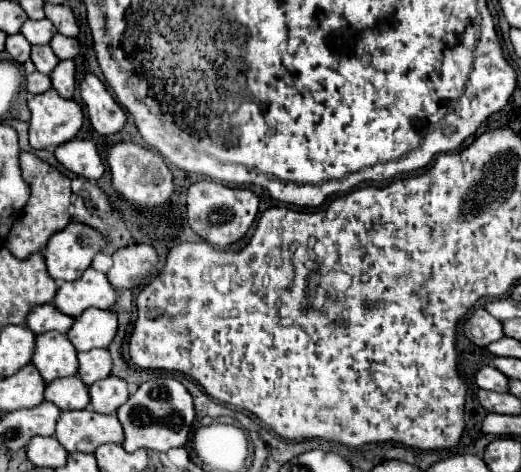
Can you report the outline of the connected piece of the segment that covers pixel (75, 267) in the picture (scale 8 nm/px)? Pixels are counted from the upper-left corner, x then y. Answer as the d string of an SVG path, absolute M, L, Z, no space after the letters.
M71 222L65 230L53 234L47 242L47 248L45 248L45 262L47 262L47 272L53 280L57 282L73 282L77 280L83 270L87 270L91 266L91 260L93 256L105 246L105 240L103 236L93 230L93 228L87 228L85 224L75 224Z

